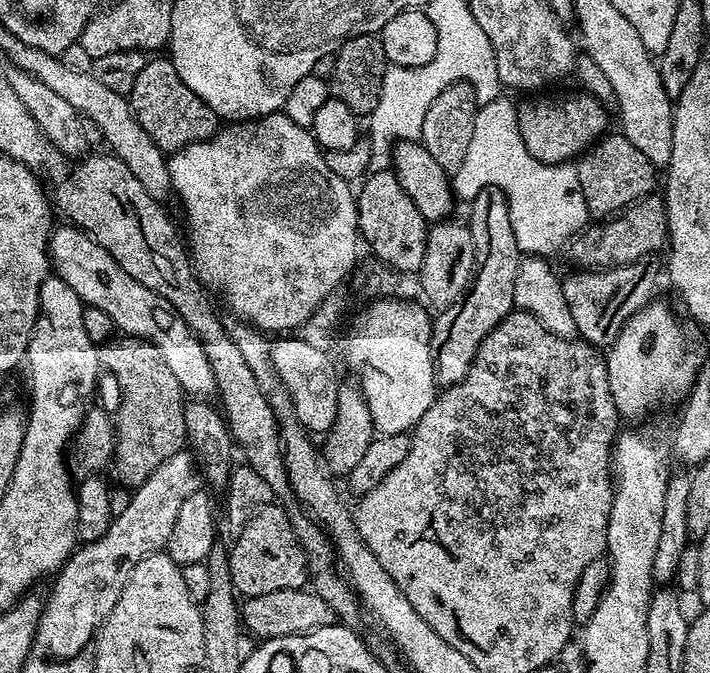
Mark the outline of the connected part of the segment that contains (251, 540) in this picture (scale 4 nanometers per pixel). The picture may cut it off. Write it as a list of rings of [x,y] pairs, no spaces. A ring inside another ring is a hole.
[[[273,502],[266,510],[258,510],[250,522],[240,532],[228,552],[228,565],[233,589],[241,597],[274,594],[274,590],[294,590],[304,588],[309,583],[308,559],[294,534],[289,509],[279,508]]]

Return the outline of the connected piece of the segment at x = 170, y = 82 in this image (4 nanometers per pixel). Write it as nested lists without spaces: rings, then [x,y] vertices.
[[[149,59],[142,66],[142,74],[138,74],[138,82],[134,82],[134,90],[130,93],[132,112],[138,118],[142,130],[154,138],[154,142],[166,154],[177,152],[180,148],[190,146],[194,142],[211,140],[221,127],[221,117],[216,115],[182,78],[178,78],[178,70],[174,70],[171,59]]]

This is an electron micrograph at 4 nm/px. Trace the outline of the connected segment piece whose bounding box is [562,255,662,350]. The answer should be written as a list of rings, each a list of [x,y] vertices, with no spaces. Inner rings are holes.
[[[655,255],[644,256],[621,268],[603,270],[576,270],[573,276],[564,276],[562,283],[570,318],[574,318],[577,333],[597,348],[607,349],[618,338],[630,317],[638,314],[653,299],[656,279],[661,279],[662,264]]]

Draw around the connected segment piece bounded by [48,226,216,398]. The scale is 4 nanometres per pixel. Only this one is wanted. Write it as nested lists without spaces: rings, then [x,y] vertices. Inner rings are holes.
[[[75,226],[67,227],[53,227],[52,234],[48,238],[48,254],[55,275],[60,276],[62,282],[66,282],[66,286],[70,286],[70,290],[74,290],[74,294],[78,294],[78,298],[84,305],[110,314],[113,325],[123,335],[136,336],[139,340],[149,340],[151,344],[158,346],[162,358],[166,358],[166,366],[170,366],[174,378],[178,378],[178,382],[184,387],[184,391],[189,397],[208,398],[208,395],[213,395],[216,392],[216,375],[206,358],[206,350],[195,332],[174,310],[174,306],[170,306],[170,302],[166,302],[166,298],[162,294],[150,290],[150,286],[142,286],[142,282],[130,278],[130,274],[126,274],[126,270],[122,270],[122,266],[118,266],[118,262],[114,262],[112,255],[98,241],[93,240],[84,229]]]

